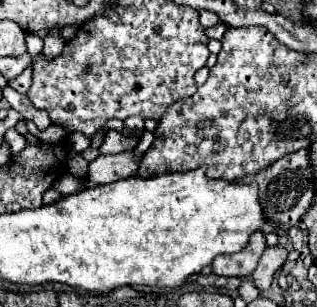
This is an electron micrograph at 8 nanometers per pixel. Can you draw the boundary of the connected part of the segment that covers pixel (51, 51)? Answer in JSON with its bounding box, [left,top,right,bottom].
[43,30,65,58]

